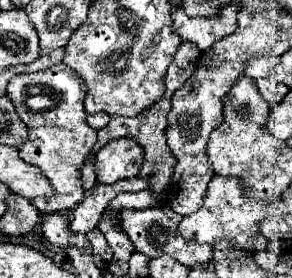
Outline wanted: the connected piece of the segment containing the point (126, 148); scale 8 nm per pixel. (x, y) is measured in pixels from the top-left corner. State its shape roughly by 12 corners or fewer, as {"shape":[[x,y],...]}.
{"shape":[[118,138],[96,152],[96,180],[134,178],[142,146]]}

